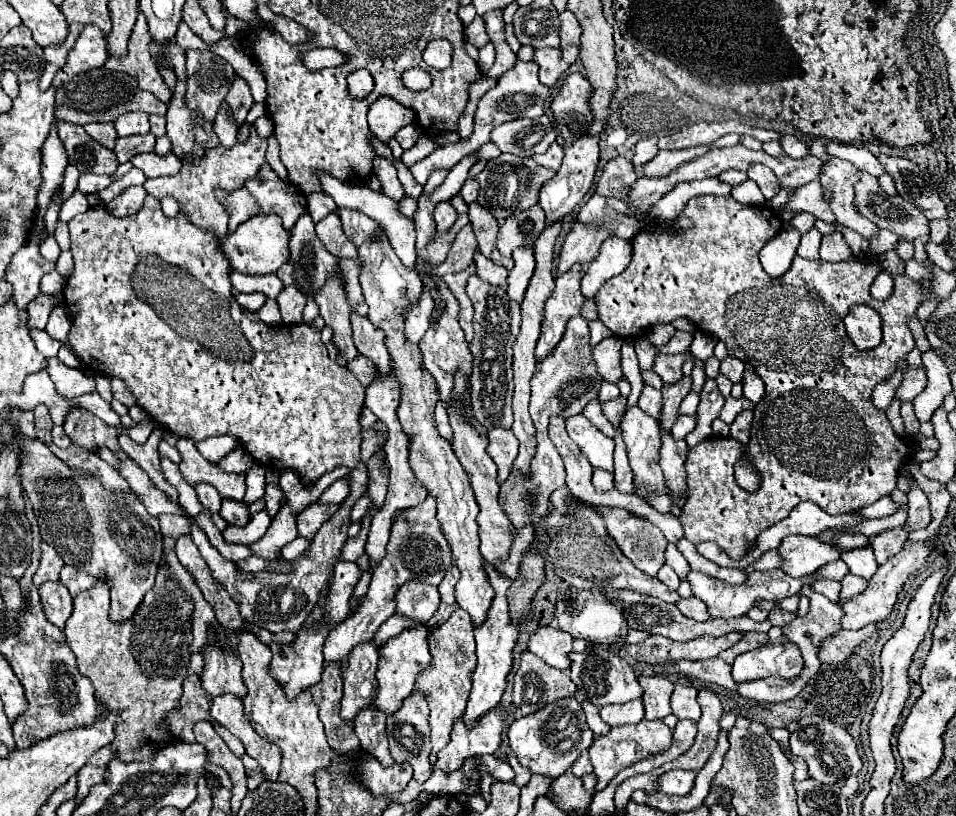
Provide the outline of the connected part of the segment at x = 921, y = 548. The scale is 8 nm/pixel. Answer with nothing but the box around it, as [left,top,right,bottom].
[841,540,935,630]

